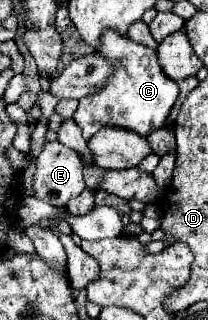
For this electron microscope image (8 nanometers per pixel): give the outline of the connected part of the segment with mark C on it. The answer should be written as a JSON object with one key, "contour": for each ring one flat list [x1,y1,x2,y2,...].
{"contour":[[106,31,102,35,100,55,110,59,114,65,114,75,108,79,106,87,90,97,84,97,74,113,74,121,82,129,84,139,92,139,102,127,118,127,134,131,142,137,148,137,152,131,166,125,170,109,178,99,178,85,158,65,156,51,144,45,134,43,128,37,118,35,116,31]]}

